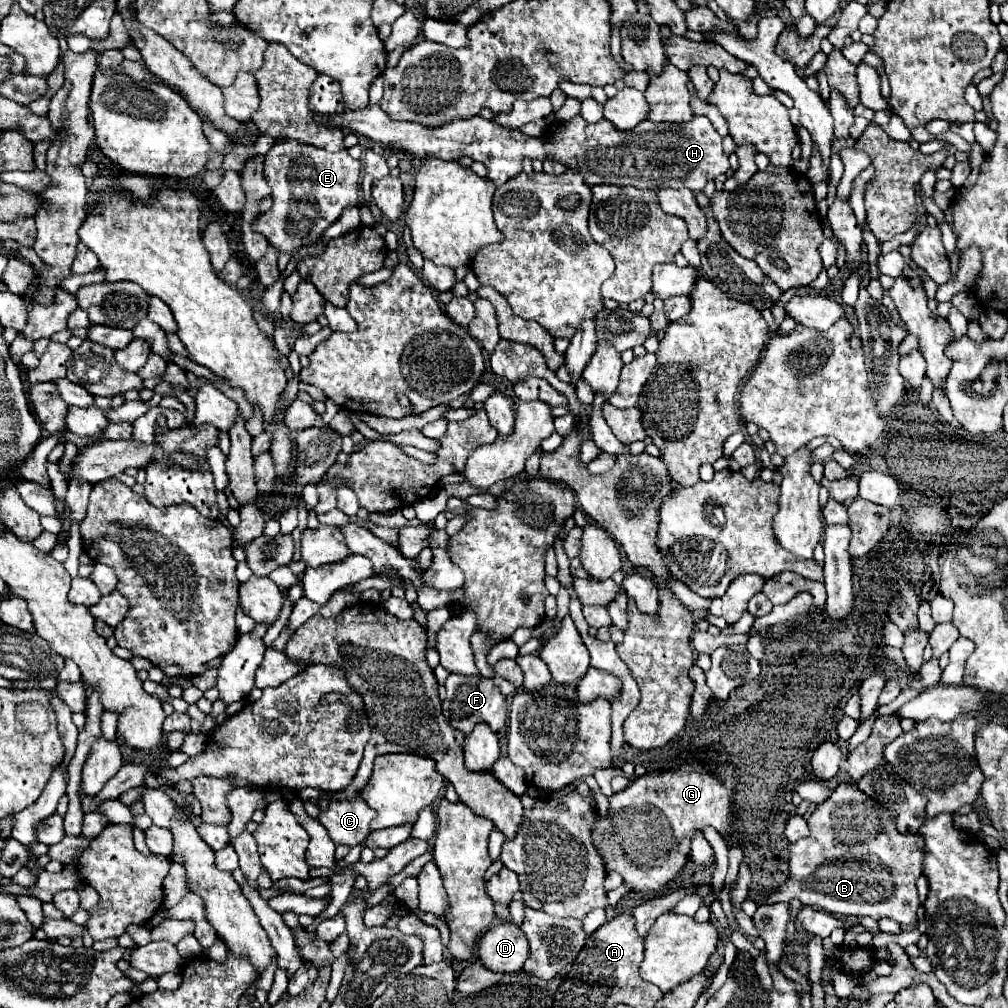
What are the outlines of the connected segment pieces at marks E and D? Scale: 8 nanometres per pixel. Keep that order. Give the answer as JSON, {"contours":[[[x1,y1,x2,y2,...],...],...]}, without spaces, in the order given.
{"contours":[[[294,139,276,143,272,151,266,155,266,163,264,163,264,173,270,177,274,203,270,211,260,213,256,217,256,221,252,223,252,229,256,233,262,233,268,239,268,243,276,247,280,253,292,253,298,247,314,243,326,227,338,221,344,209,360,203,360,167,362,167,360,161,352,159,346,149,338,153,326,153,324,149,314,149,312,145,304,145]],[[514,923,496,925,478,941,478,959,494,973,520,971,528,953,528,941]]]}

